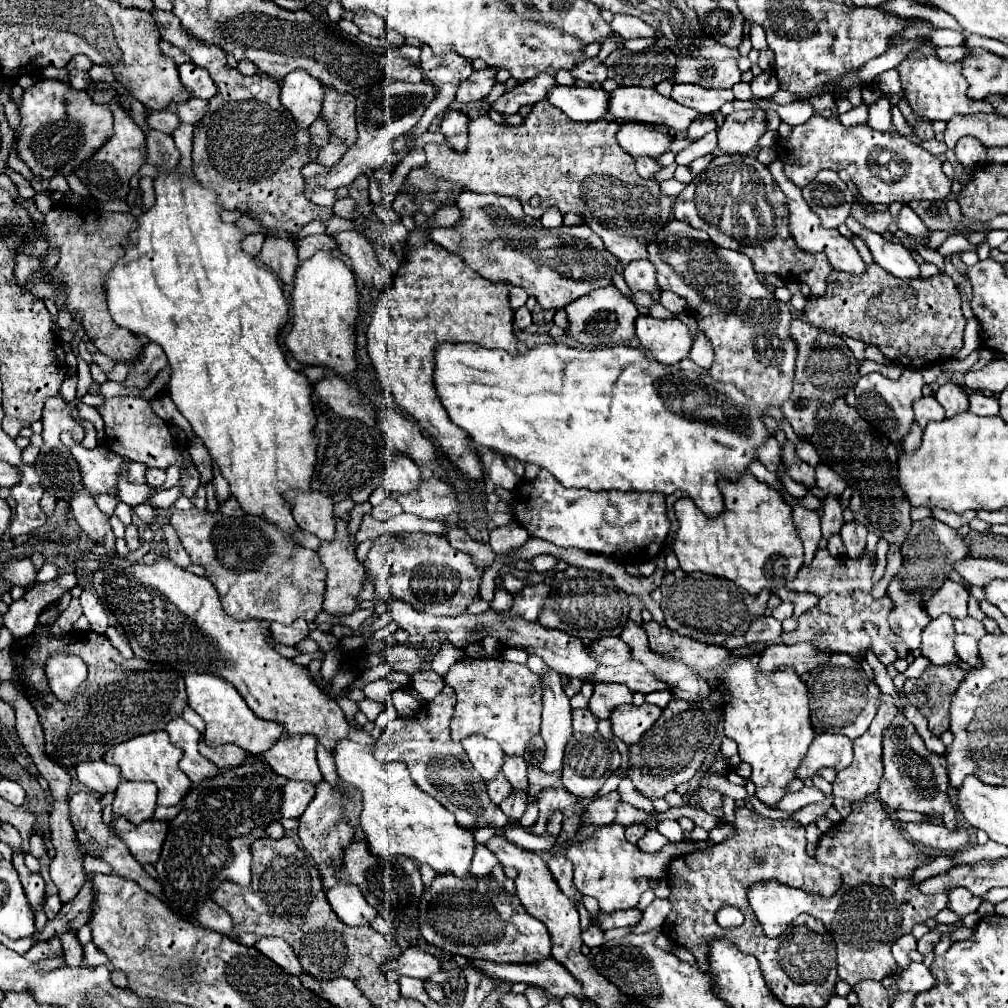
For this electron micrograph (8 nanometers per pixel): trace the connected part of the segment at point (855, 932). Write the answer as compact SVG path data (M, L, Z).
M867 796L851 804L851 814L841 823L852 823L849 831L838 830L838 825L826 833L817 844L817 862L840 868L847 867L847 876L841 872L841 888L835 896L825 898L819 894L809 894L799 888L779 884L775 880L757 882L747 890L749 904L769 938L777 938L783 930L802 913L811 914L823 920L825 928L833 934L837 944L837 970L839 980L847 982L851 988L861 980L883 980L885 976L897 974L897 962L891 954L891 944L909 934L917 922L925 922L939 910L949 906L947 892L941 894L921 894L919 886L913 884L915 868L923 866L929 852L923 852L917 844L907 840L889 816L885 806L877 796Z

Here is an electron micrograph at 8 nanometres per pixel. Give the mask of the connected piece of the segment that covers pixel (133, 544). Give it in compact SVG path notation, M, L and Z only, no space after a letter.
M135 524L127 526L127 530L125 530L125 542L127 542L127 548L129 548L131 552L133 552L133 550L137 550L137 548L141 546L141 540L139 540L139 532L137 532Z

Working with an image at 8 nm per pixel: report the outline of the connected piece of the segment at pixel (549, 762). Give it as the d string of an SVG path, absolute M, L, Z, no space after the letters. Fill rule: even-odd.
M553 670L543 674L543 724L541 724L541 738L545 740L545 756L539 768L547 774L561 772L563 766L563 752L573 734L571 728L571 706L569 698L561 688L559 674Z

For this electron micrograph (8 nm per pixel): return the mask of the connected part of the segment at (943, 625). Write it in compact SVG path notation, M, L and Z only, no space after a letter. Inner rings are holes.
M939 616L931 620L931 624L923 630L921 652L933 664L961 664L953 640L955 640L953 620L949 616Z

